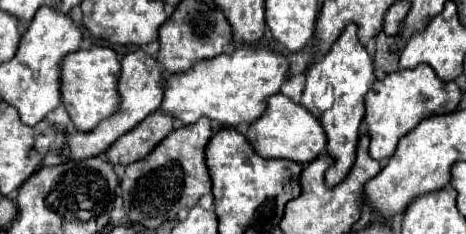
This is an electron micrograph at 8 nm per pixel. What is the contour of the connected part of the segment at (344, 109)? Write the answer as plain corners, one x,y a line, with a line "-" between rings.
349,24
341,36
331,44
329,52
313,62
307,72
307,84
301,104
315,114
327,134
327,152
335,158
335,166
327,170
325,182
335,186
351,170
355,162
355,146
359,140
359,126
365,118
365,96
377,80
373,74
373,58
357,38
357,24

